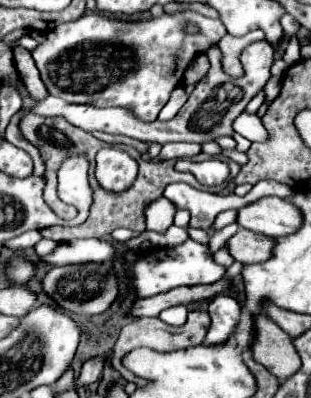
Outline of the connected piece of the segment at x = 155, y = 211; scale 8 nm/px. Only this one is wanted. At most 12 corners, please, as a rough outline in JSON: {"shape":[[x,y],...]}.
{"shape":[[159,197],[145,208],[146,230],[167,231],[175,205]]}

